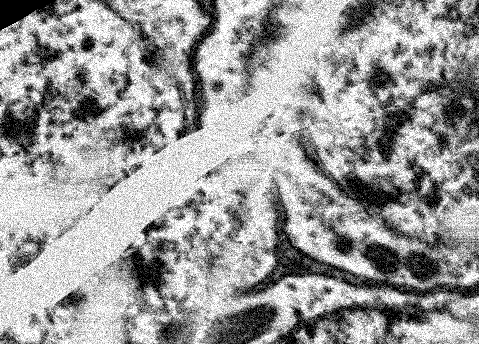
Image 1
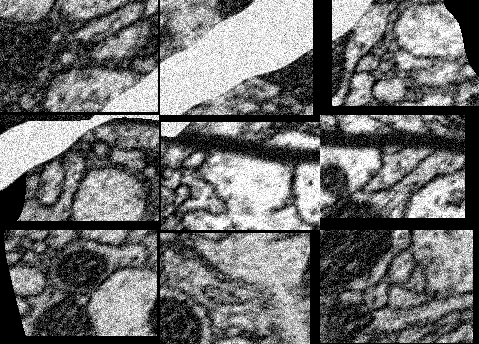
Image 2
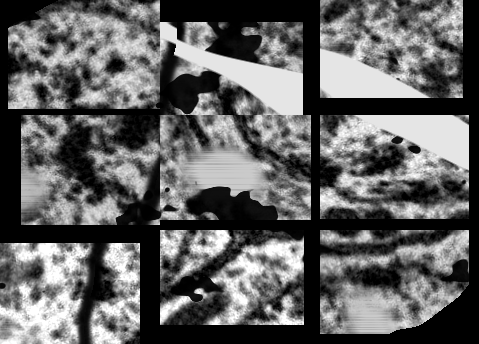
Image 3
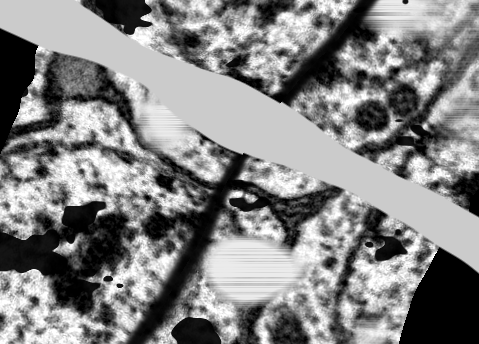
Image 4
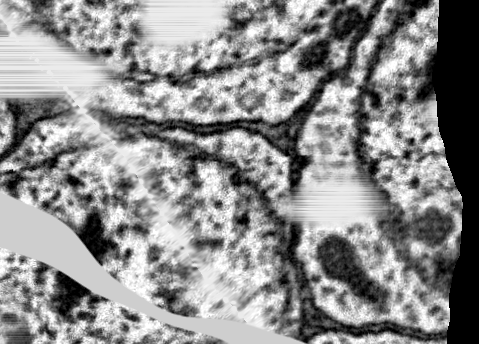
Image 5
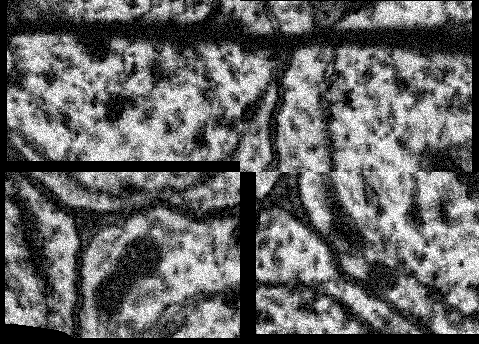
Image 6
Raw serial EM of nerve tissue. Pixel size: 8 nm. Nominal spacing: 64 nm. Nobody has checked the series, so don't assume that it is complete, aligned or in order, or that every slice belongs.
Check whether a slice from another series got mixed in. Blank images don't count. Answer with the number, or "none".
2

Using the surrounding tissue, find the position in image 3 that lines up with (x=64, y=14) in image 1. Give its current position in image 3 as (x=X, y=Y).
(x=85, y=40)

